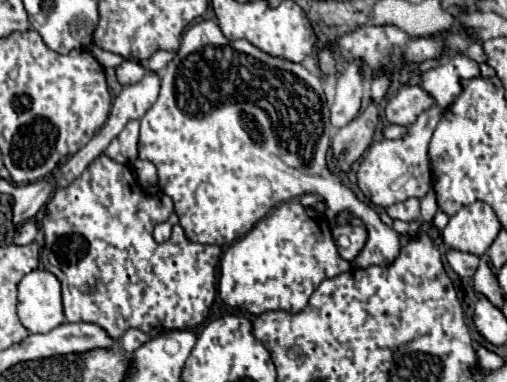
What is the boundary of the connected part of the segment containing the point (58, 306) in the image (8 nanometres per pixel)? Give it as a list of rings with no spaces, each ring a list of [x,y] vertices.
[[[33,270],[19,282],[17,314],[29,332],[45,334],[63,324],[61,284],[47,270]]]

